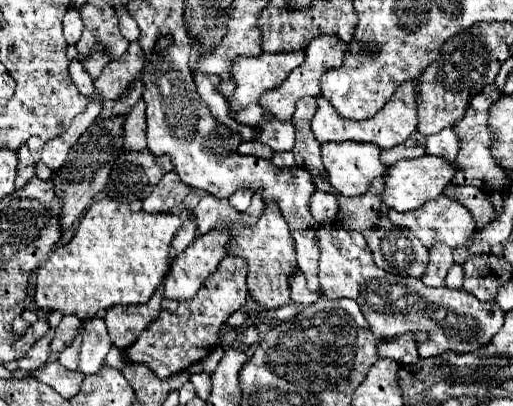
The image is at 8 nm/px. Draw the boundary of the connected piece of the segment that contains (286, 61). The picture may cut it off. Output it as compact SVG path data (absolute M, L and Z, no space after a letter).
M305 51L285 53L261 53L259 57L239 57L233 63L231 77L235 79L235 95L229 101L233 111L243 111L249 103L257 103L259 97L279 87L285 77L303 63Z

